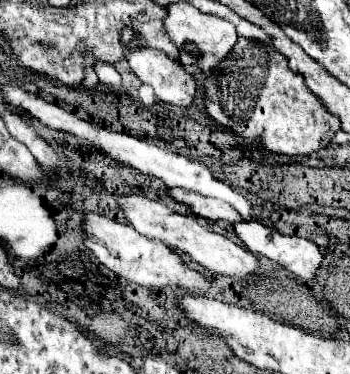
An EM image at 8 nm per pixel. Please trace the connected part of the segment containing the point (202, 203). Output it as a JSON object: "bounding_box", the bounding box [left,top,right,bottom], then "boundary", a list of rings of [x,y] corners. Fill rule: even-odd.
{"bounding_box":[167,189,243,223],"boundary":[[[167,189],[169,195],[175,199],[175,201],[181,201],[185,205],[191,207],[191,211],[195,215],[201,215],[201,217],[207,217],[207,219],[225,219],[225,221],[231,221],[231,223],[237,223],[237,221],[243,221],[241,215],[227,203],[223,201],[217,201],[217,199],[211,199],[211,197],[203,197],[199,193],[193,193],[193,191],[185,191],[185,189]]]}

